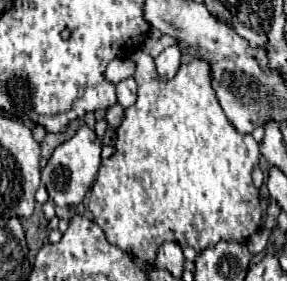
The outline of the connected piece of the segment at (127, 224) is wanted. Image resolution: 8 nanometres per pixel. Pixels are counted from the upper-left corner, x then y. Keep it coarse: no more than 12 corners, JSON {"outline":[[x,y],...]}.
{"outline":[[209,63],[137,101],[89,201],[145,263],[261,225],[261,153],[227,121]]}

